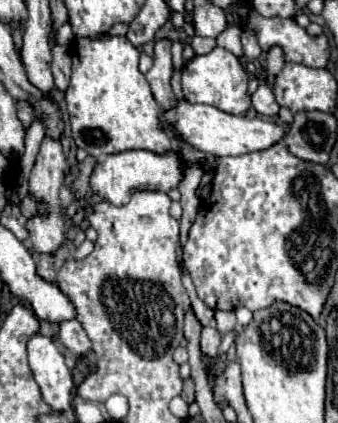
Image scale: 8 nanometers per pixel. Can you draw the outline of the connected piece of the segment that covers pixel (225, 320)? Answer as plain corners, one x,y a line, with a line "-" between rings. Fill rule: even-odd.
216,311
216,321
218,321
218,331
220,333
228,333
230,329
236,329
234,311

